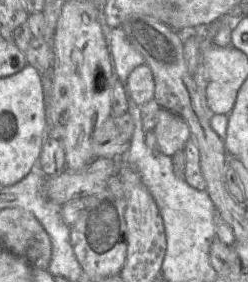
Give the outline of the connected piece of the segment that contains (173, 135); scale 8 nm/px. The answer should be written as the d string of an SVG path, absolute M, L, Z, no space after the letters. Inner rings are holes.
M162 107L154 133L158 141L158 150L168 156L184 149L192 137L188 123L180 115Z

